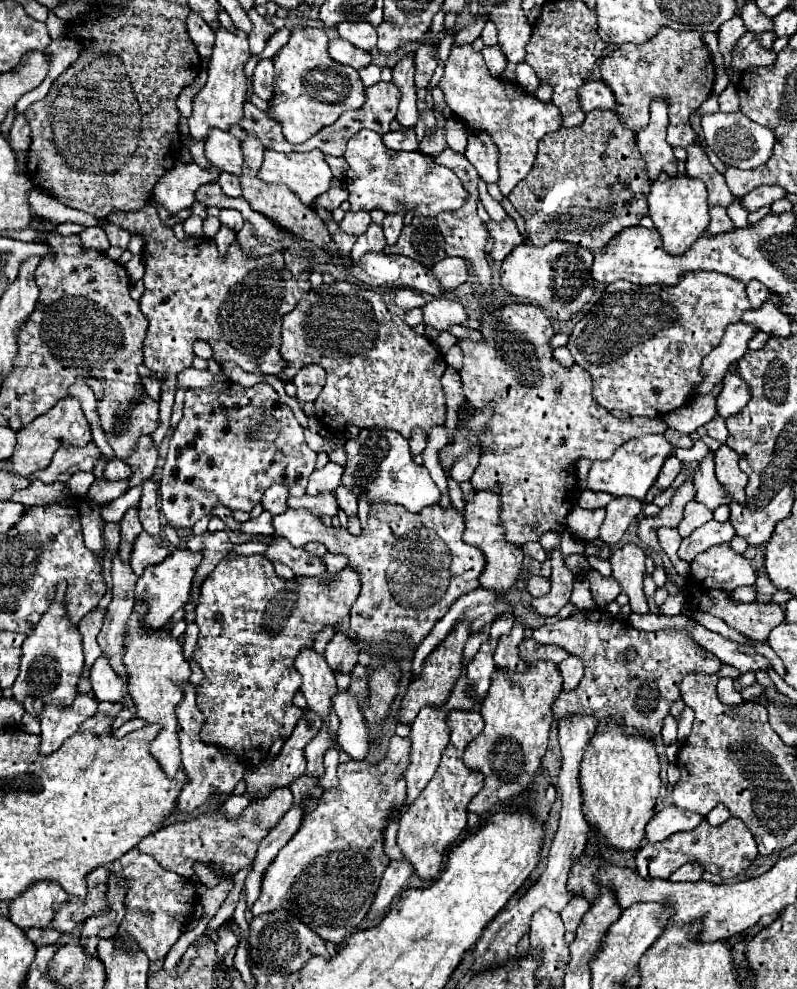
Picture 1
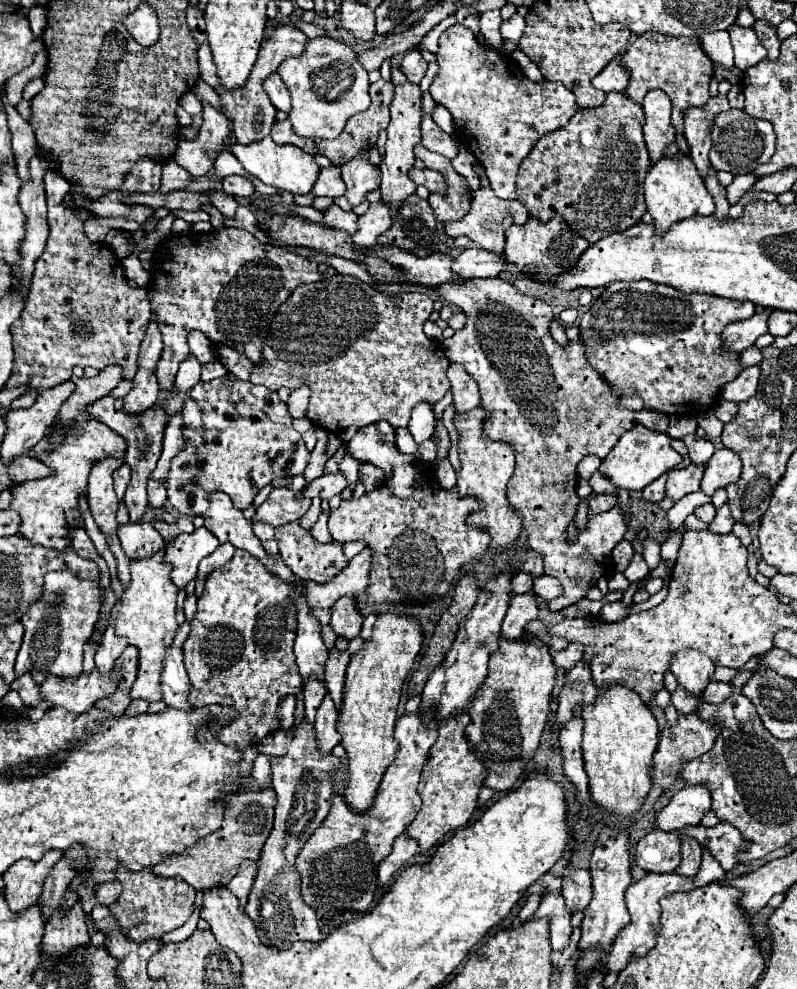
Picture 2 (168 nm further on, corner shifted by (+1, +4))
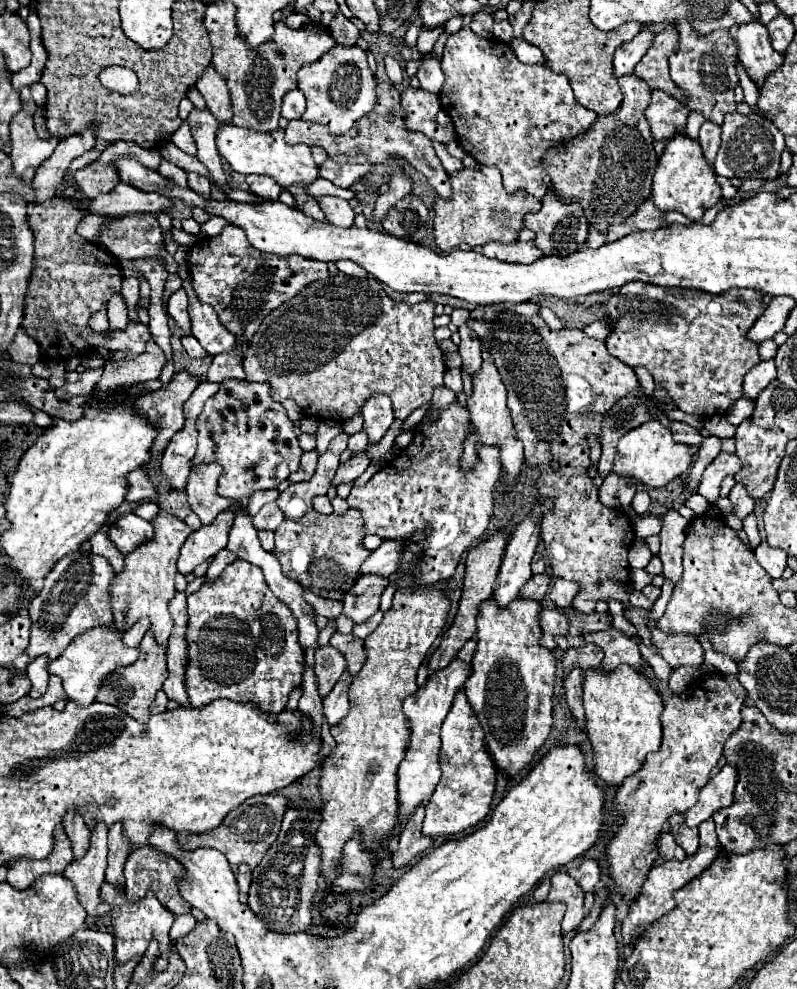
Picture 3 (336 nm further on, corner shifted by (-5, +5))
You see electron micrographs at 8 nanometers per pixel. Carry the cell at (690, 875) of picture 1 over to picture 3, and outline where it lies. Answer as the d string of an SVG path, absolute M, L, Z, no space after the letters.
M680 824L676 830L672 830L672 834L676 836L678 844L686 850L686 854L694 854L698 850L698 828L690 828Z

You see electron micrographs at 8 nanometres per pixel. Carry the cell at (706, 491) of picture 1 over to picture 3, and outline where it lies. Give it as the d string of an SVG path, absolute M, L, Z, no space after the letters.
M670 422L668 428L672 430L672 436L674 436L676 442L684 442L688 446L700 446L702 440L704 440L696 428L692 428L684 422Z

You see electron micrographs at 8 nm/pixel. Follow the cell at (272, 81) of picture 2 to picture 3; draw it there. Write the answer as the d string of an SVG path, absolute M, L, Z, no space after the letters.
M290 90L282 102L282 116L286 120L298 120L298 118L302 118L304 110L306 110L304 94L300 90Z

